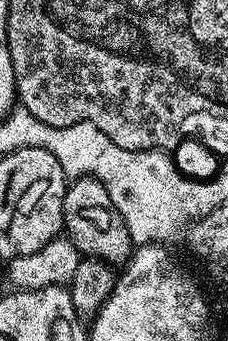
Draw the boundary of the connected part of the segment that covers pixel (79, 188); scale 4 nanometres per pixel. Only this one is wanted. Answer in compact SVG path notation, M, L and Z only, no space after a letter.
M74 178L65 187L63 200L63 216L65 217L64 233L75 244L77 251L87 258L98 258L117 268L128 262L135 249L135 243L127 232L127 224L119 216L115 204L111 204L111 196L107 196L107 188L94 178Z

